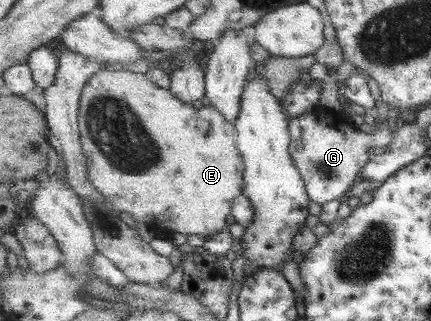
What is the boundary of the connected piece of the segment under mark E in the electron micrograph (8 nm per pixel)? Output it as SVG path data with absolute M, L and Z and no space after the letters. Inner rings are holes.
M99 70L91 76L89 83L82 91L80 103L79 127L82 148L85 157L88 159L88 170L91 183L98 189L106 201L119 212L127 212L135 221L141 221L151 227L161 227L170 233L183 233L185 235L201 235L206 238L215 235L222 229L227 228L227 215L231 215L231 208L234 199L244 193L246 163L242 152L238 148L238 131L235 122L225 119L219 110L213 105L202 108L195 108L192 104L185 103L179 99L170 89L158 87L146 73L136 73L127 70Z

